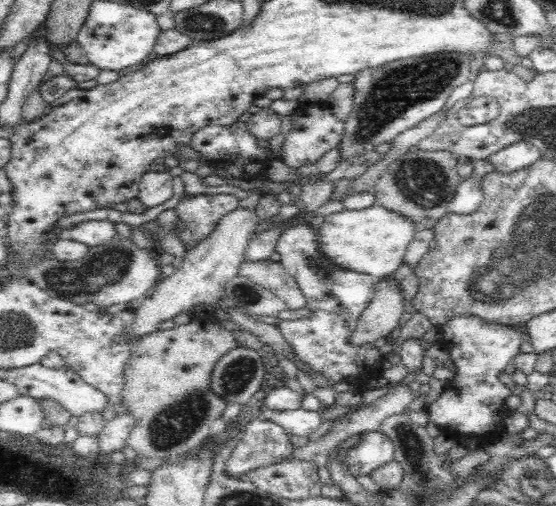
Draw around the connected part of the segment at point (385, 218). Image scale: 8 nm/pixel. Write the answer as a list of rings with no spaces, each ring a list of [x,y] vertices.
[[[378,203],[361,209],[344,209],[329,214],[319,226],[319,250],[323,251],[335,266],[365,273],[375,281],[393,276],[403,264],[407,247],[419,231],[410,219]]]

